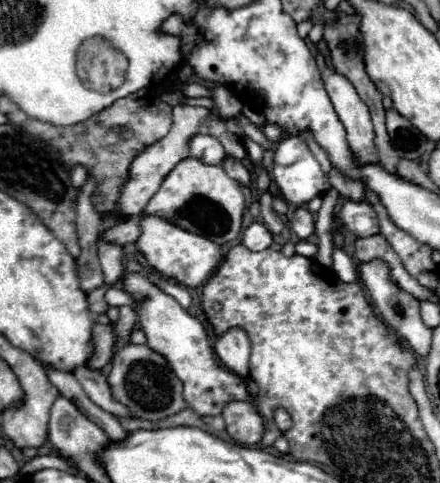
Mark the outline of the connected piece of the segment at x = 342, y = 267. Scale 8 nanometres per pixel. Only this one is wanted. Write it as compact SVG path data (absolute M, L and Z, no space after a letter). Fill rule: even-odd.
M335 249L333 251L333 271L337 273L337 277L345 283L353 283L359 279L357 273L357 265L355 261L343 251L343 249Z

